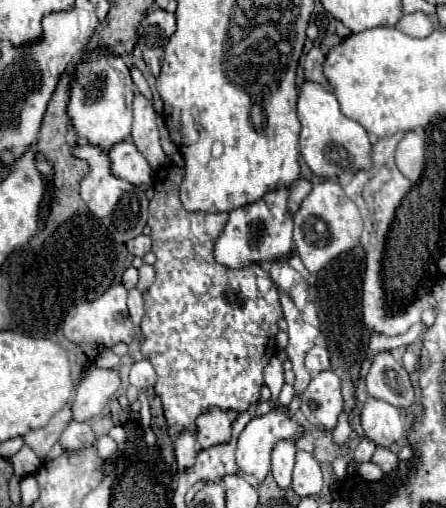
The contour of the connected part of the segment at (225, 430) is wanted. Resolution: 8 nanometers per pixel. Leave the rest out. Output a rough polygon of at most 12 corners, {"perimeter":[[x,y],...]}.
{"perimeter":[[211,409],[197,419],[203,449],[231,441],[225,411]]}

